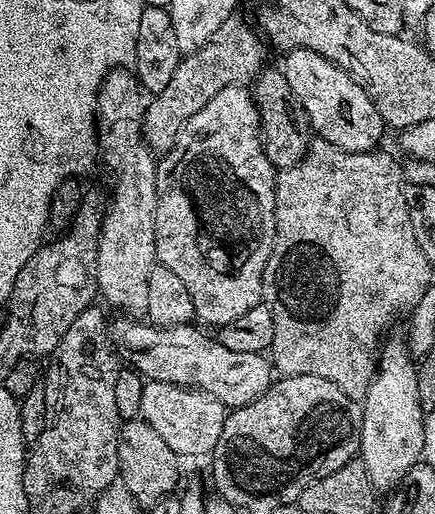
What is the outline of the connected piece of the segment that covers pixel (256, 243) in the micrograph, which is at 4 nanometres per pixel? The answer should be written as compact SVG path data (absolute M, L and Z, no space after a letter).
M245 84L224 87L192 115L172 151L157 162L156 168L157 264L168 267L188 287L194 316L203 326L232 323L262 301L262 276L276 235L278 178L262 150L262 120L253 92Z

